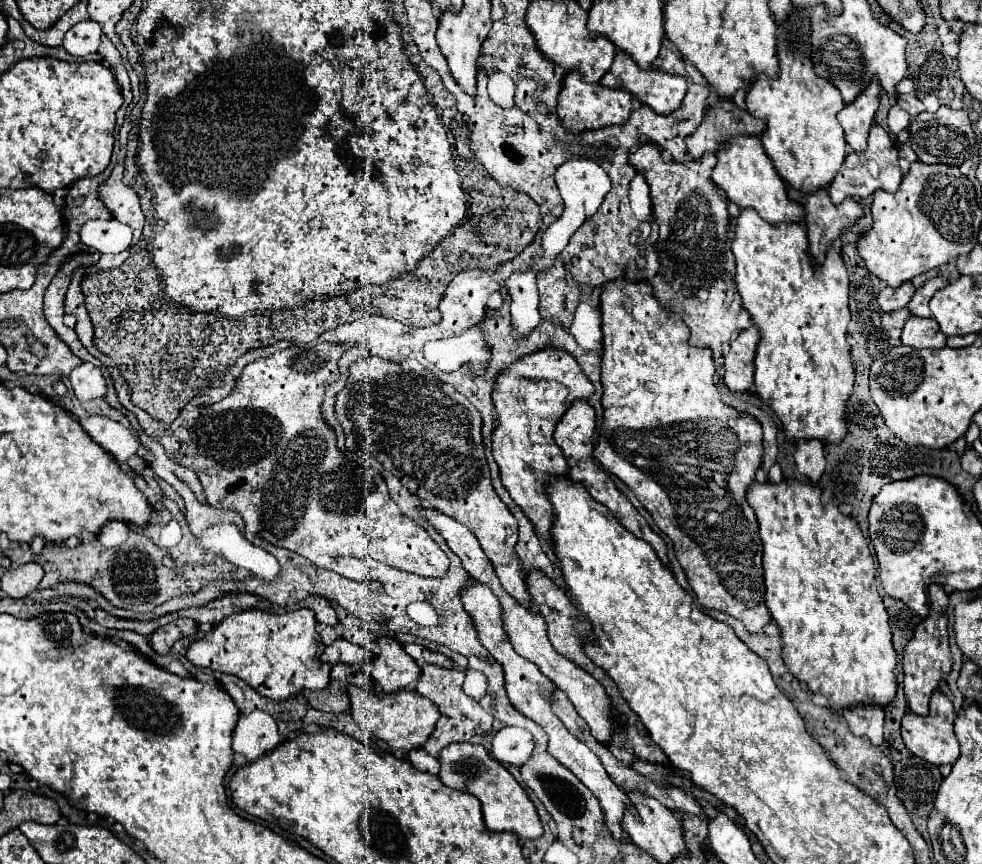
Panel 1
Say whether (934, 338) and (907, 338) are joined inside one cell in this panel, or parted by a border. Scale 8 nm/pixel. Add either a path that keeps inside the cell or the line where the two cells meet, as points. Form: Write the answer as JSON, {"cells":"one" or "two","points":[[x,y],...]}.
{"cells":"one","points":[[920,338]]}

